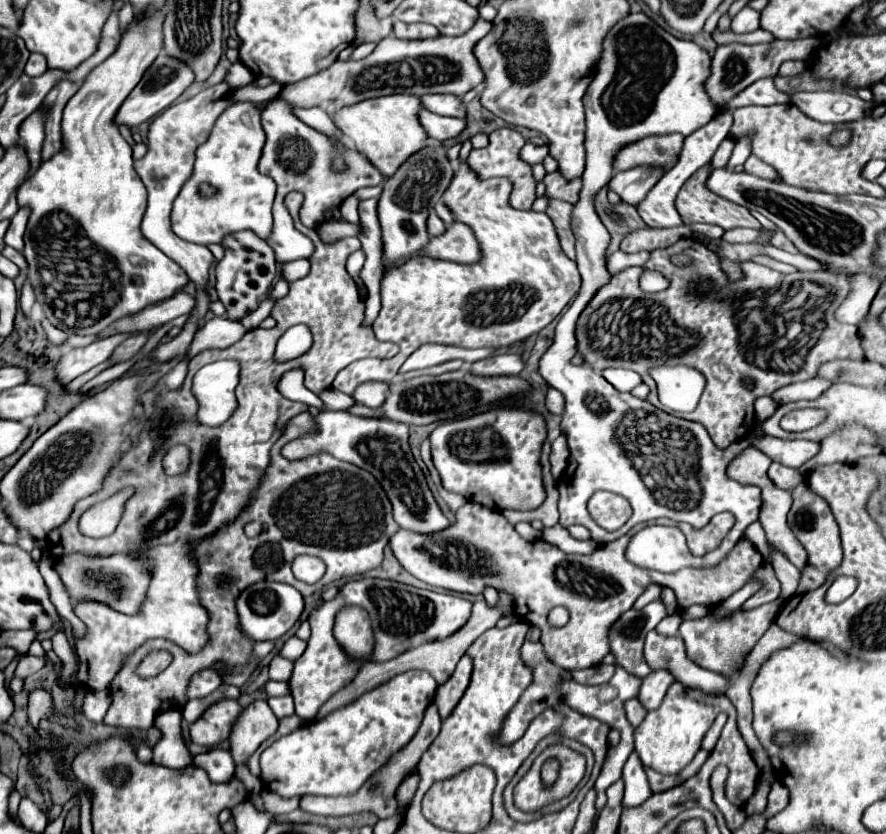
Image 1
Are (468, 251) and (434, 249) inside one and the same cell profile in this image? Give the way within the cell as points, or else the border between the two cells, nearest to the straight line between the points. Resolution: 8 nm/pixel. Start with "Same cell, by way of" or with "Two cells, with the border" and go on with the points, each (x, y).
Same cell, by way of (450, 252)

